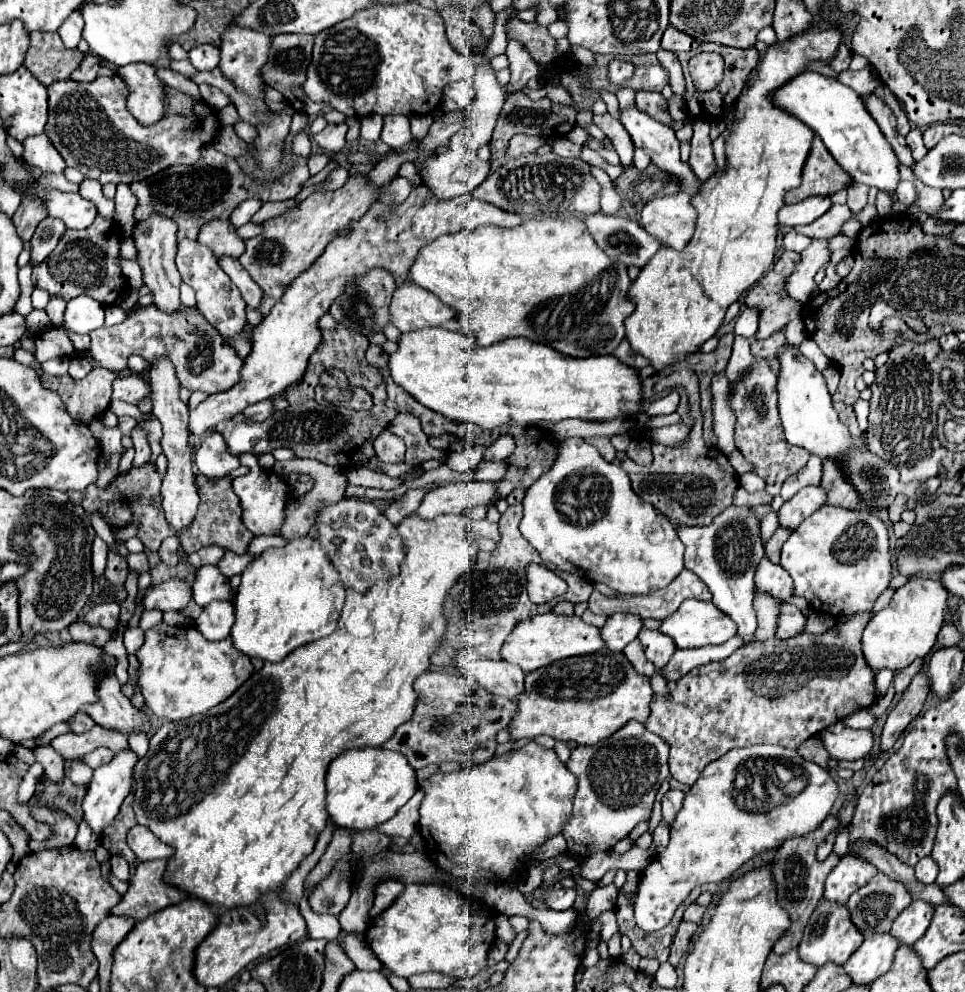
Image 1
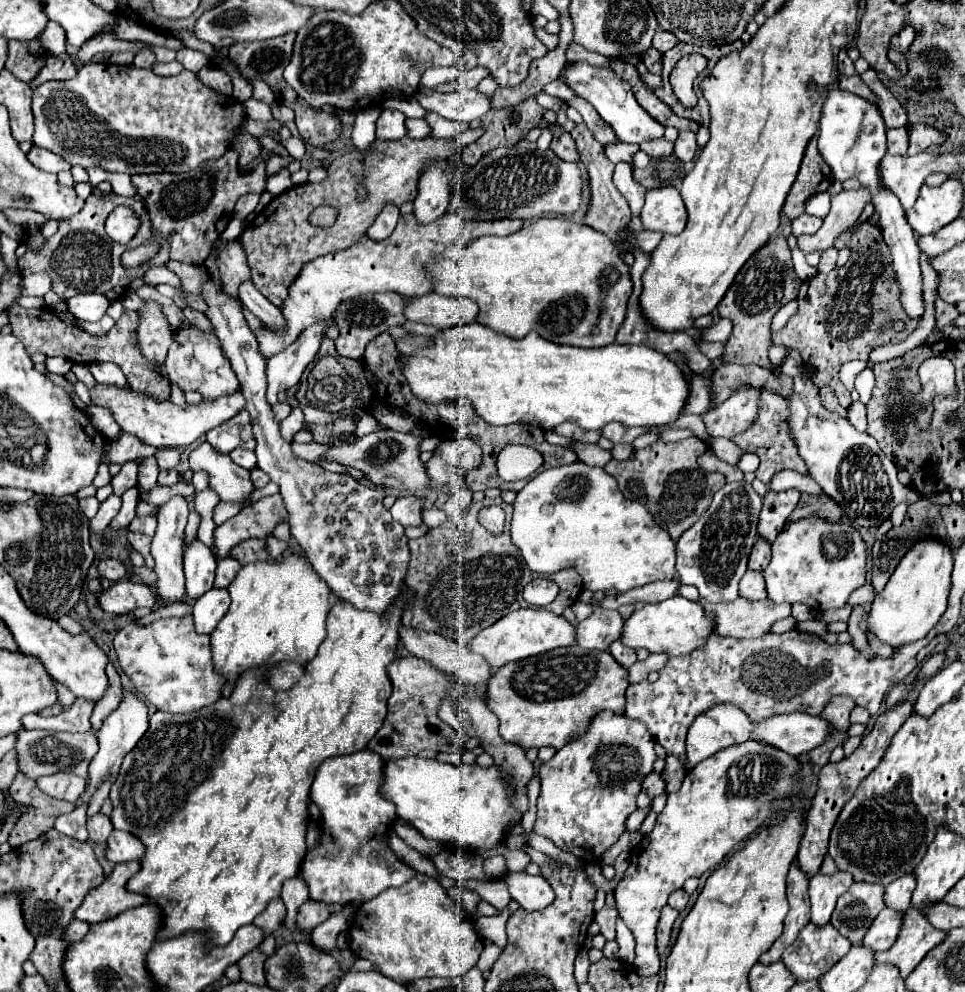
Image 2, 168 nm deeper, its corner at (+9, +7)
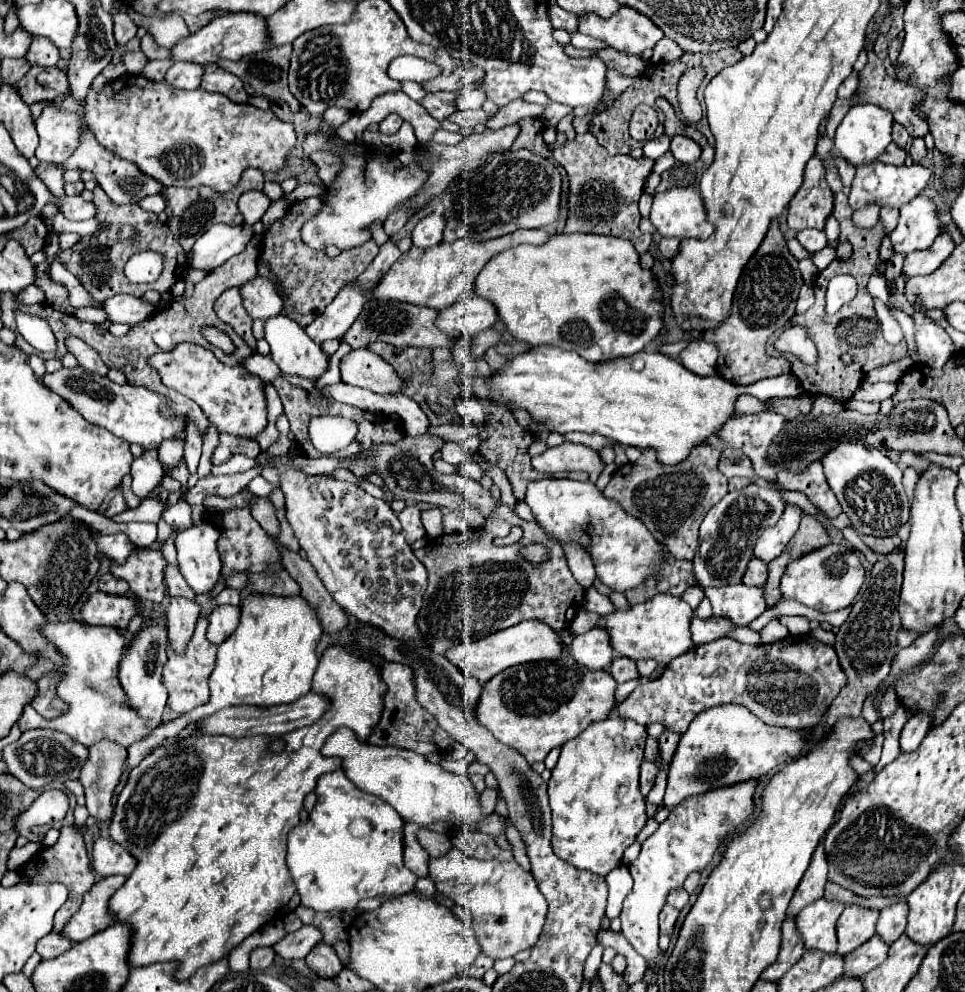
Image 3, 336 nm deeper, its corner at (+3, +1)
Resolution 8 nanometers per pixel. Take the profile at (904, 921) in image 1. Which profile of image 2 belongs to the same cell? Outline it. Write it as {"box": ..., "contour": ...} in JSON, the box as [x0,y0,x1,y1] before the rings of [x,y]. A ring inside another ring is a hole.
{"box":[859,909,903,951],"contour":[[[883,909],[877,915],[877,919],[873,921],[873,925],[869,927],[865,939],[861,939],[859,945],[865,945],[865,947],[869,947],[873,951],[885,951],[885,949],[889,949],[895,943],[897,935],[899,935],[901,919],[903,919],[901,913]]]}

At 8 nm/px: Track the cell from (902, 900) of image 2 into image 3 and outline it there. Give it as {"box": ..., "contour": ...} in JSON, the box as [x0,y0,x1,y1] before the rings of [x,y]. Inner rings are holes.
{"box":[877,901,909,943],"contour":[[[905,901],[891,903],[889,907],[885,907],[877,921],[877,935],[883,937],[887,943],[899,939],[899,935],[905,931],[907,925],[907,909],[909,905]]]}

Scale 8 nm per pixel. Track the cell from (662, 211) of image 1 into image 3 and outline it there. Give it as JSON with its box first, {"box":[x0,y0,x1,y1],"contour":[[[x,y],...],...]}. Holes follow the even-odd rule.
{"box":[649,187,713,239],"contour":[[[673,187],[665,193],[655,193],[649,219],[663,237],[707,239],[713,233],[713,225],[707,221],[701,197],[695,189]]]}

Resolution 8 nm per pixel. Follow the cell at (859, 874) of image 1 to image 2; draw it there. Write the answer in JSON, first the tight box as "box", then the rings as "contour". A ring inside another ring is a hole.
{"box":[809,871,853,927],"contour":[[[839,871],[831,877],[817,873],[809,881],[809,901],[811,901],[813,925],[823,927],[823,923],[829,923],[837,899],[851,887],[851,883],[853,883],[853,877],[845,871]]]}

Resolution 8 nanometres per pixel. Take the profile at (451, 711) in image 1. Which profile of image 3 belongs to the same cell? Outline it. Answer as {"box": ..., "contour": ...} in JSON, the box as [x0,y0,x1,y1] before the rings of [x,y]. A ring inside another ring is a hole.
{"box":[367,663,453,757],"contour":[[[383,663],[381,665],[381,677],[387,683],[387,693],[385,693],[385,709],[381,713],[379,725],[373,729],[373,735],[367,739],[371,745],[391,745],[399,749],[409,749],[413,753],[419,753],[423,757],[431,753],[443,753],[449,745],[453,745],[453,737],[443,731],[435,717],[427,713],[417,703],[417,689],[415,689],[415,673],[411,667],[403,663]]]}

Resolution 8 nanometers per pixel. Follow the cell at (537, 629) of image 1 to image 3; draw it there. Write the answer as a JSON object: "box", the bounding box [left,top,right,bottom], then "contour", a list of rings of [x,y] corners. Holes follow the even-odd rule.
{"box":[445,619,565,683],"contour":[[[539,619],[521,621],[519,625],[513,625],[511,629],[503,629],[503,633],[493,633],[491,637],[485,637],[481,641],[455,645],[455,649],[449,649],[445,657],[457,665],[465,675],[471,675],[479,679],[479,683],[487,683],[497,673],[505,671],[507,667],[529,663],[529,661],[543,661],[543,659],[555,659],[565,651],[565,645],[561,641],[559,631],[551,629]]]}

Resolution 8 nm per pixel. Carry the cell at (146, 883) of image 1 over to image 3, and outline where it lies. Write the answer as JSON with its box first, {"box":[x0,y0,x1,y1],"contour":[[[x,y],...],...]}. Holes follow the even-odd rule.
{"box":[63,875,127,941],"contour":[[[113,875],[113,877],[97,881],[91,887],[91,891],[85,893],[81,909],[65,925],[63,935],[71,937],[73,941],[83,941],[95,935],[97,931],[107,929],[115,921],[115,915],[109,909],[109,899],[125,883],[125,879],[127,877],[123,875]]]}

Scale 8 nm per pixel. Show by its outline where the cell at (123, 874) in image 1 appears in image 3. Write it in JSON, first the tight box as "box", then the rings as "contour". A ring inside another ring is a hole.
{"box":[79,737,127,825],"contour":[[[107,737],[89,747],[89,759],[87,765],[83,765],[83,777],[79,781],[85,787],[89,815],[97,825],[113,819],[111,795],[121,779],[125,757],[127,749]]]}

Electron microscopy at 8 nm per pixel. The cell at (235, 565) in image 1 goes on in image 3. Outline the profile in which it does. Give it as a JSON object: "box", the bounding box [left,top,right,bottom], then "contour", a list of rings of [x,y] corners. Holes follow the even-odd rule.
{"box":[215,589,239,605],"contour":[[[223,589],[221,593],[215,595],[215,601],[217,605],[223,605],[223,603],[231,603],[231,605],[239,605],[239,591],[237,589]]]}

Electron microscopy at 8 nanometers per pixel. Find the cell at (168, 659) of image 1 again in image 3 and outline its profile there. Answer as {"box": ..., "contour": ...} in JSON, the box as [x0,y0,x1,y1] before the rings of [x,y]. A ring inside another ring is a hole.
{"box":[163,617,217,713],"contour":[[[199,617],[195,633],[193,633],[193,637],[187,643],[187,647],[185,647],[183,653],[177,653],[171,647],[171,643],[167,643],[167,663],[163,665],[163,685],[167,687],[167,693],[169,693],[167,705],[175,713],[189,713],[195,707],[201,707],[201,705],[209,703],[209,685],[207,685],[207,679],[209,679],[209,675],[211,675],[211,671],[215,667],[217,647],[207,641],[205,629],[207,629],[207,619]]]}

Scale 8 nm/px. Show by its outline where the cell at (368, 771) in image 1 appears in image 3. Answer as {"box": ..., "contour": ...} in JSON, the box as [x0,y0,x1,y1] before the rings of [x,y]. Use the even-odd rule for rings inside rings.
{"box":[287,769,417,911],"contour":[[[343,769],[327,773],[317,781],[317,803],[307,823],[289,833],[287,867],[301,895],[301,905],[315,911],[349,911],[359,901],[379,895],[405,895],[415,889],[417,875],[403,865],[403,819],[391,805],[375,795],[363,793],[349,781]]]}

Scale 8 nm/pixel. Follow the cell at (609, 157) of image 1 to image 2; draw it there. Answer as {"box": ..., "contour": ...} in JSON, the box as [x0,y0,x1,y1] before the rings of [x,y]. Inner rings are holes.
{"box":[607,143,639,169],"contour":[[[619,143],[619,151],[615,153],[613,147],[607,149],[607,157],[617,163],[617,161],[623,161],[623,163],[629,163],[631,169],[633,169],[633,155],[639,151],[639,145],[631,145],[631,143]]]}

